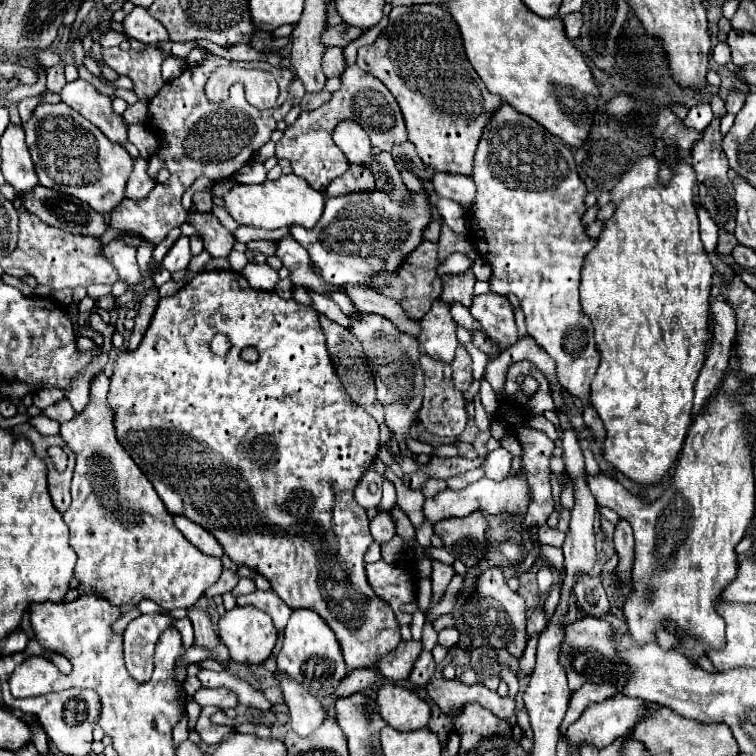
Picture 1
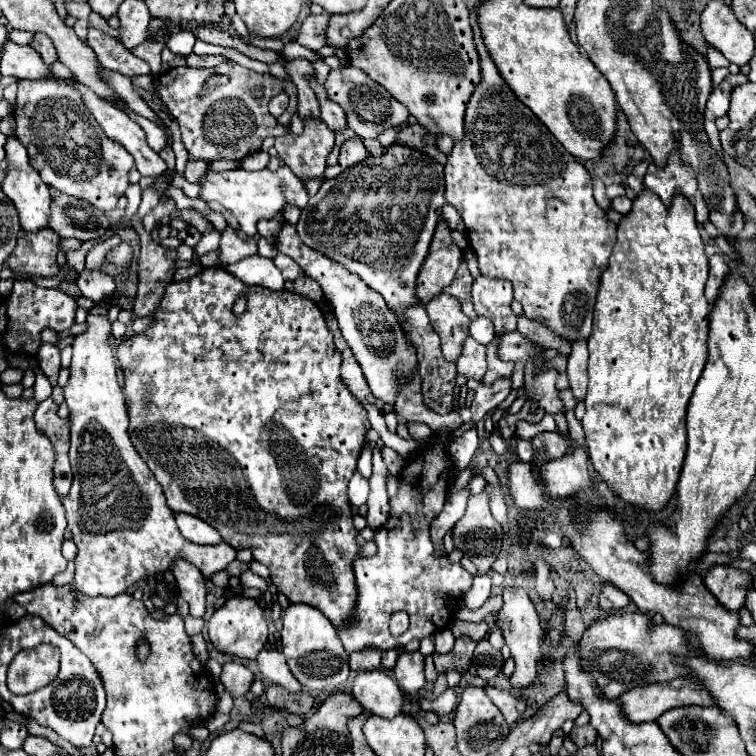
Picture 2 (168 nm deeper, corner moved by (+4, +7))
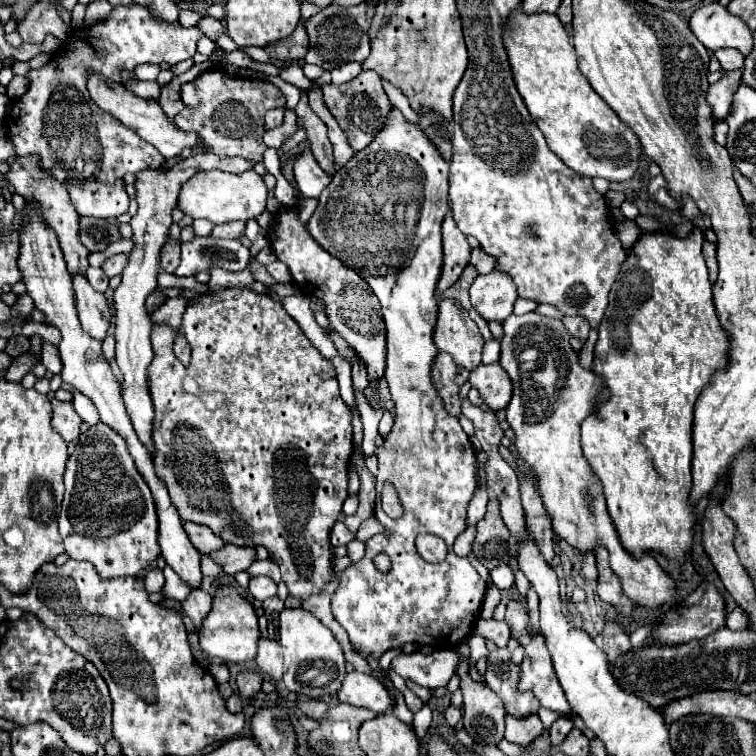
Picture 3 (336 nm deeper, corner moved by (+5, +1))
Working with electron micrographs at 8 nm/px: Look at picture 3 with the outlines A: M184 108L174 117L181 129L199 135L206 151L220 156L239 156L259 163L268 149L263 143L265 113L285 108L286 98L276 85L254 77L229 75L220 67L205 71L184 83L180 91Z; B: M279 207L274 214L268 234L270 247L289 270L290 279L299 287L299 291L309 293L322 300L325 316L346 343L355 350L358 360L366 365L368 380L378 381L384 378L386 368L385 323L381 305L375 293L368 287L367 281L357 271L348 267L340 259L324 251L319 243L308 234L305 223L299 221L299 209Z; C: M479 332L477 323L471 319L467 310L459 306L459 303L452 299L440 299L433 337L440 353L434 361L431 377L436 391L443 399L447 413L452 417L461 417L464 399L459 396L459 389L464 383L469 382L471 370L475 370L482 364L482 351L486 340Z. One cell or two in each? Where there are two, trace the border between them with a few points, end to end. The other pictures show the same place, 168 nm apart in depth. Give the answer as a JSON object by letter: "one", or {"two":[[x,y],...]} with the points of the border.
{"A":"one","B":"one","C":{"two":[[440,352],[447,353],[459,366],[470,370]]}}

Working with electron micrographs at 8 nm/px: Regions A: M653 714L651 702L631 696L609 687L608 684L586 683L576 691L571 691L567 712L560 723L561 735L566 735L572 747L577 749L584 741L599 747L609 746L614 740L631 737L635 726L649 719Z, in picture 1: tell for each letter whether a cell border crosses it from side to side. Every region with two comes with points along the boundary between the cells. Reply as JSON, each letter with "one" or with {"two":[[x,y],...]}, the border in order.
{"A":{"two":[[618,690],[606,699],[592,703],[565,731],[565,734]]}}

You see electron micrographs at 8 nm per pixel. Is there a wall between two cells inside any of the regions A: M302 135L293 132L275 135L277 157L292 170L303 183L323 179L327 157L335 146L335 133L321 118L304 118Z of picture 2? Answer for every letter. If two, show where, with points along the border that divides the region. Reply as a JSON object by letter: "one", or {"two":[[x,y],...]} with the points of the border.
{"A":"one"}

